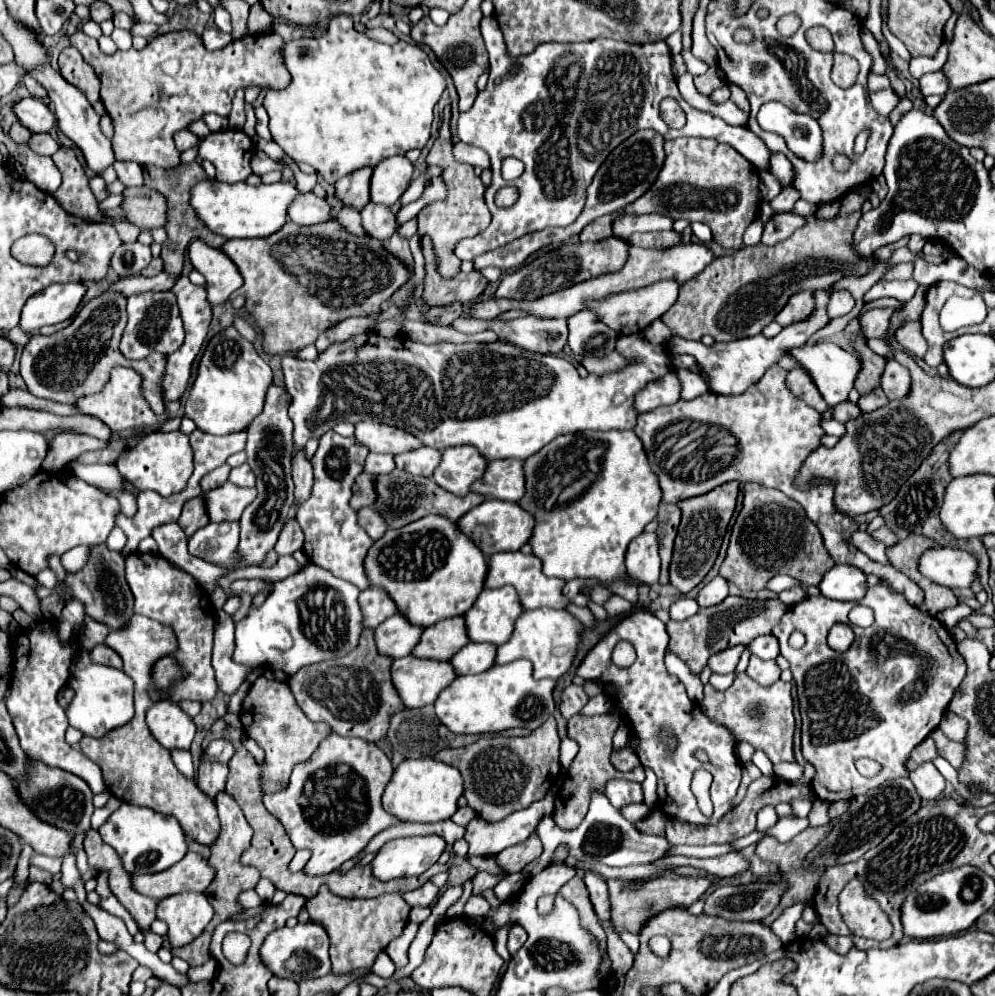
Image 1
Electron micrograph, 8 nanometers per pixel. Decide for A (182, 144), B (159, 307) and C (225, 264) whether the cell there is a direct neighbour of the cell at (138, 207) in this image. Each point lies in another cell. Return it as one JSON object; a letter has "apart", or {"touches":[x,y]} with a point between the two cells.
{"A":"apart","B":"apart","C":"apart"}

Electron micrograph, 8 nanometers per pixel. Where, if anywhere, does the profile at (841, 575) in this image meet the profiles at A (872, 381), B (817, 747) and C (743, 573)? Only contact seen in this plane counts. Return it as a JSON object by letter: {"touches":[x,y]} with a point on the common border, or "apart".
{"A":"apart","B":{"touches":[835,599]},"C":{"touches":[824,574]}}

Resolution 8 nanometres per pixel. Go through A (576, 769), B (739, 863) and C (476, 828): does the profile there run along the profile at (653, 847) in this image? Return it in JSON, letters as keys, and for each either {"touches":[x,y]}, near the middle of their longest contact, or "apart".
{"A":{"touches":[584,816]},"B":{"touches":[659,858]},"C":{"touches":[540,820]}}

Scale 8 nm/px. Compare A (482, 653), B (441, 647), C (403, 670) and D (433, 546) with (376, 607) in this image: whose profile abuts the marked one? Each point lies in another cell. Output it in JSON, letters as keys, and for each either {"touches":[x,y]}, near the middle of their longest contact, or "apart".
{"A":"apart","B":"apart","C":"apart","D":{"touches":[388,595]}}

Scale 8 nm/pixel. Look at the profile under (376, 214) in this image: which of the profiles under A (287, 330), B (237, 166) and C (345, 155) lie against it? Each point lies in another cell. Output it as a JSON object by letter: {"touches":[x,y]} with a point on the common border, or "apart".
{"A":{"touches":[374,236]},"B":"apart","C":"apart"}

